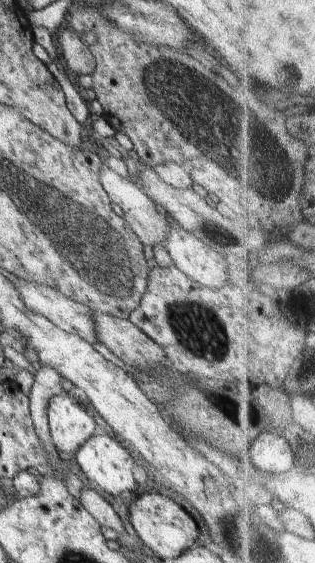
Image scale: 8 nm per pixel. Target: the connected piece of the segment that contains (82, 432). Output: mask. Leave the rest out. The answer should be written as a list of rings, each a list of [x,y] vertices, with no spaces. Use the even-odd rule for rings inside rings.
[[[64,391],[50,399],[47,418],[52,441],[62,453],[76,453],[96,432],[96,421],[78,400]]]

